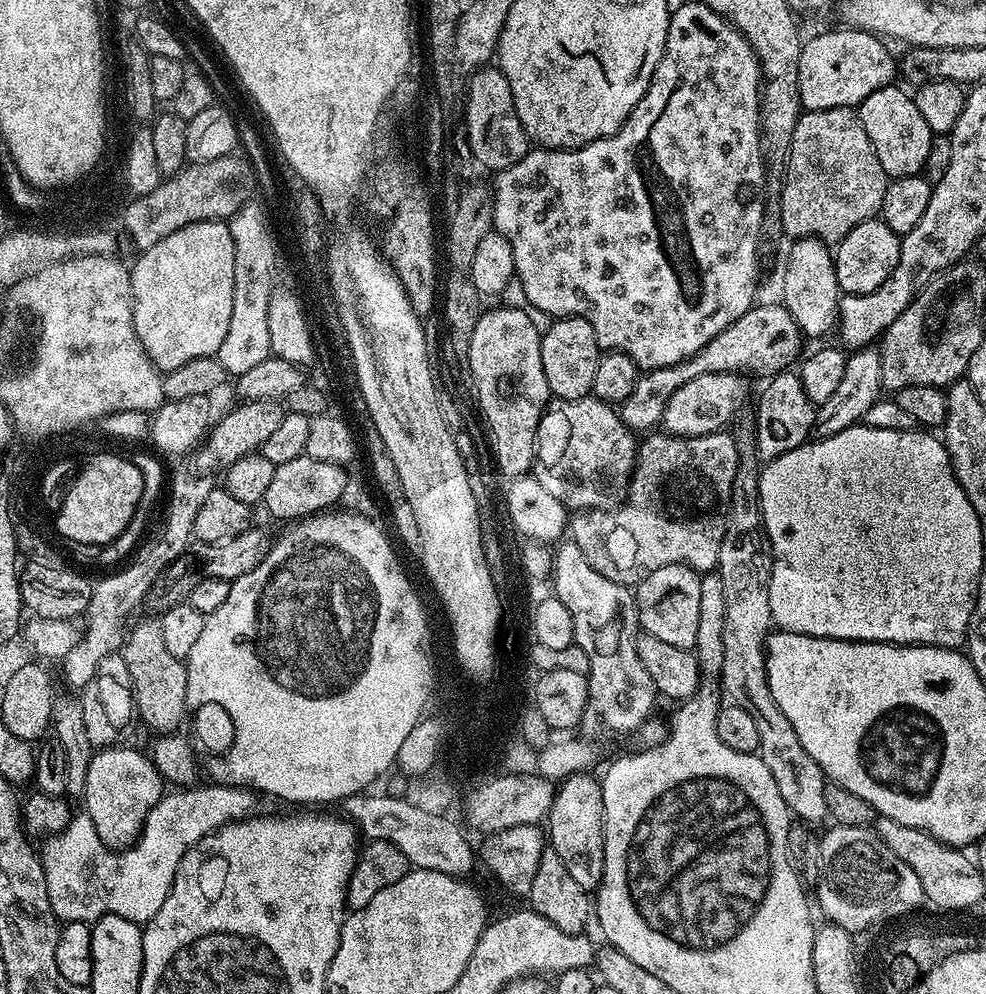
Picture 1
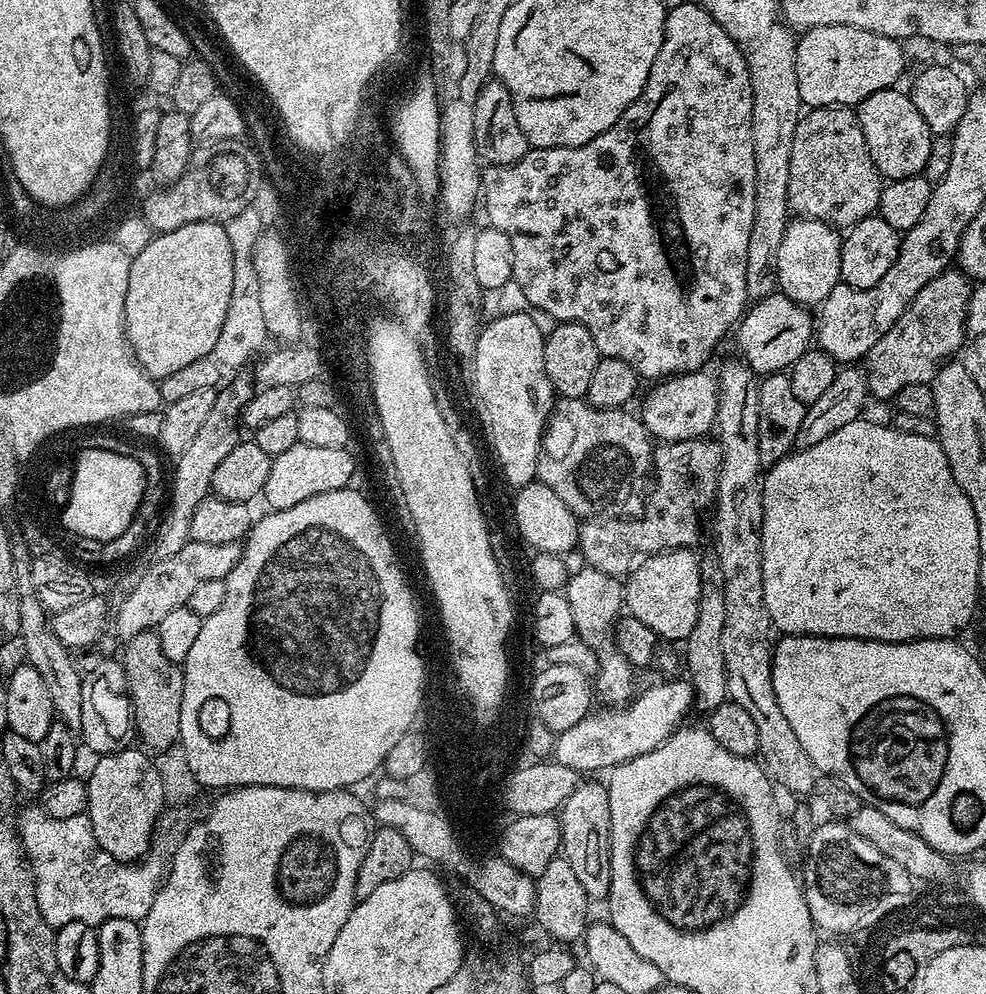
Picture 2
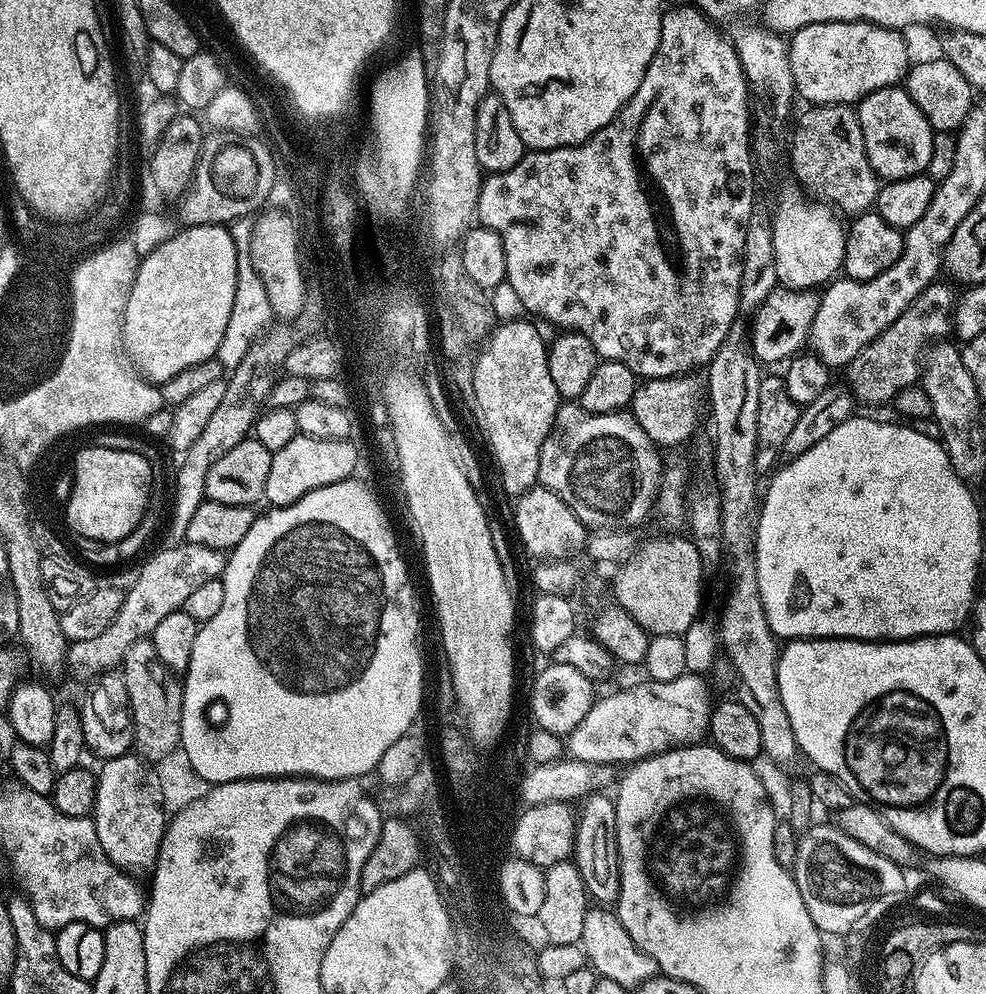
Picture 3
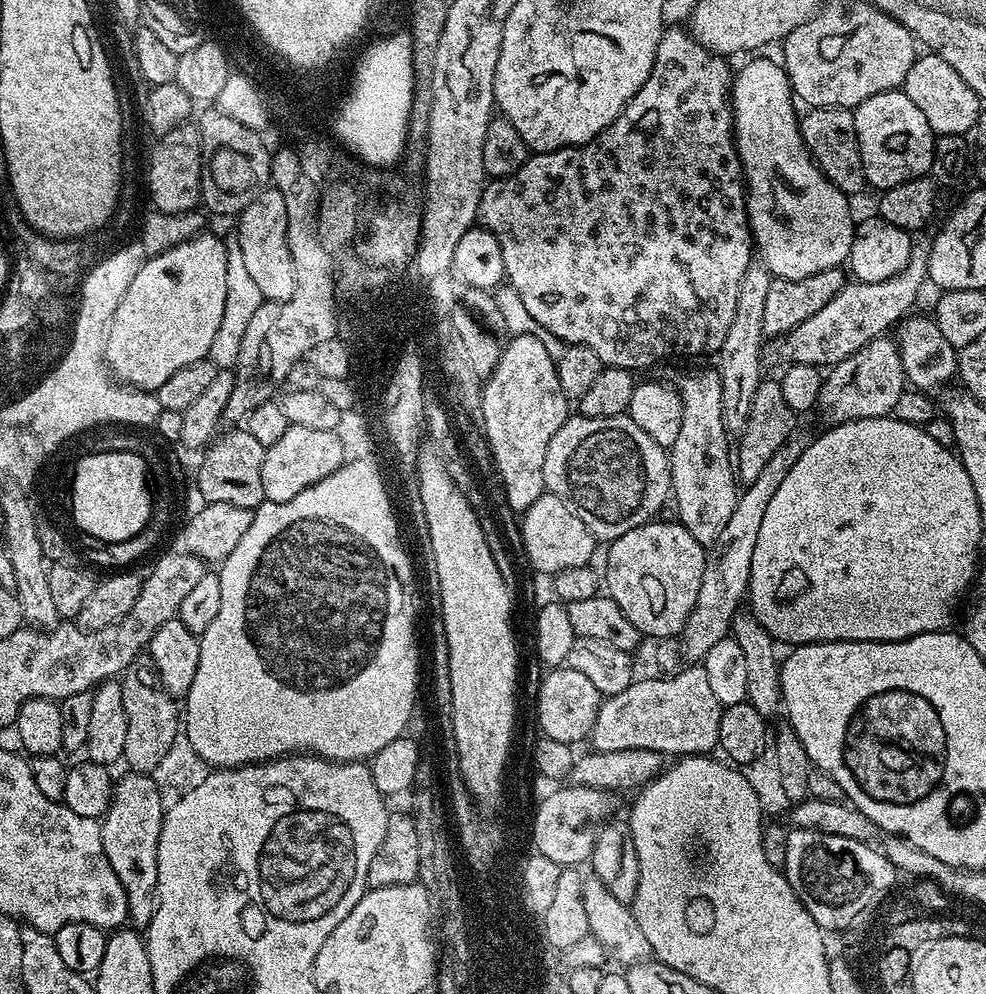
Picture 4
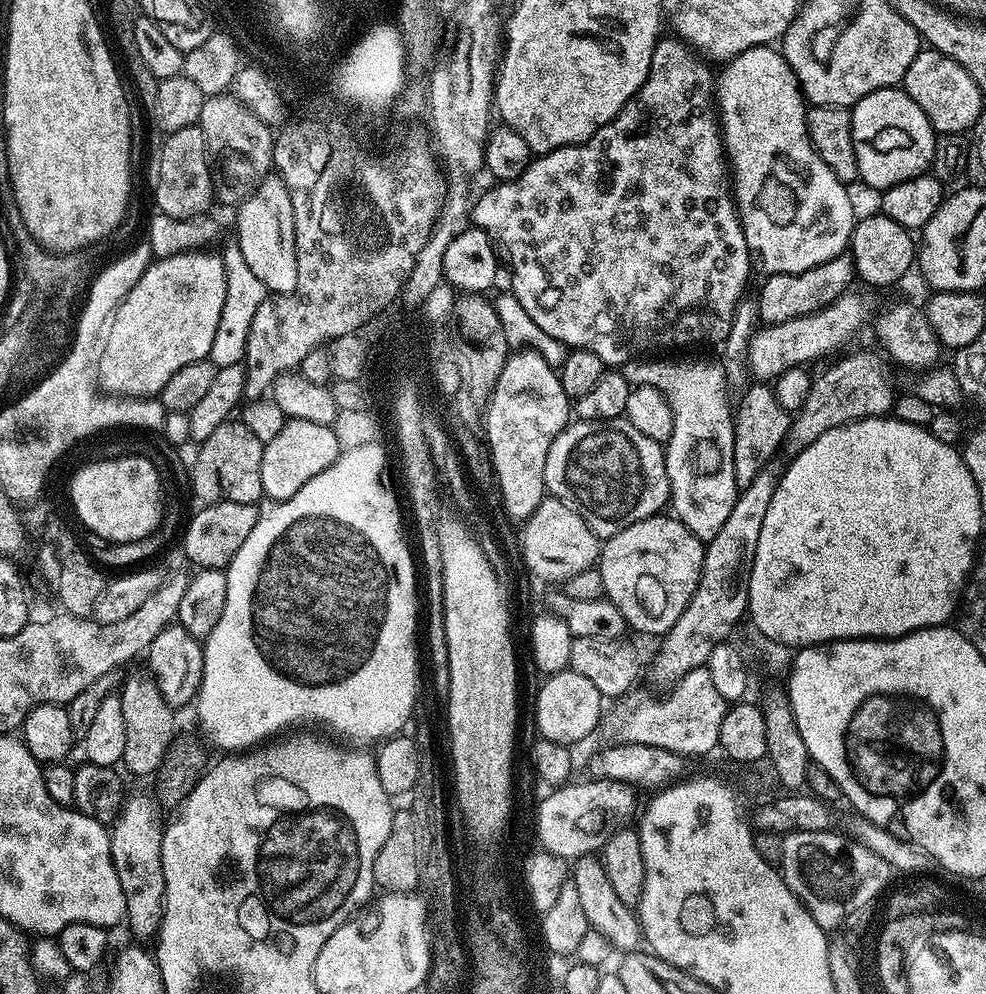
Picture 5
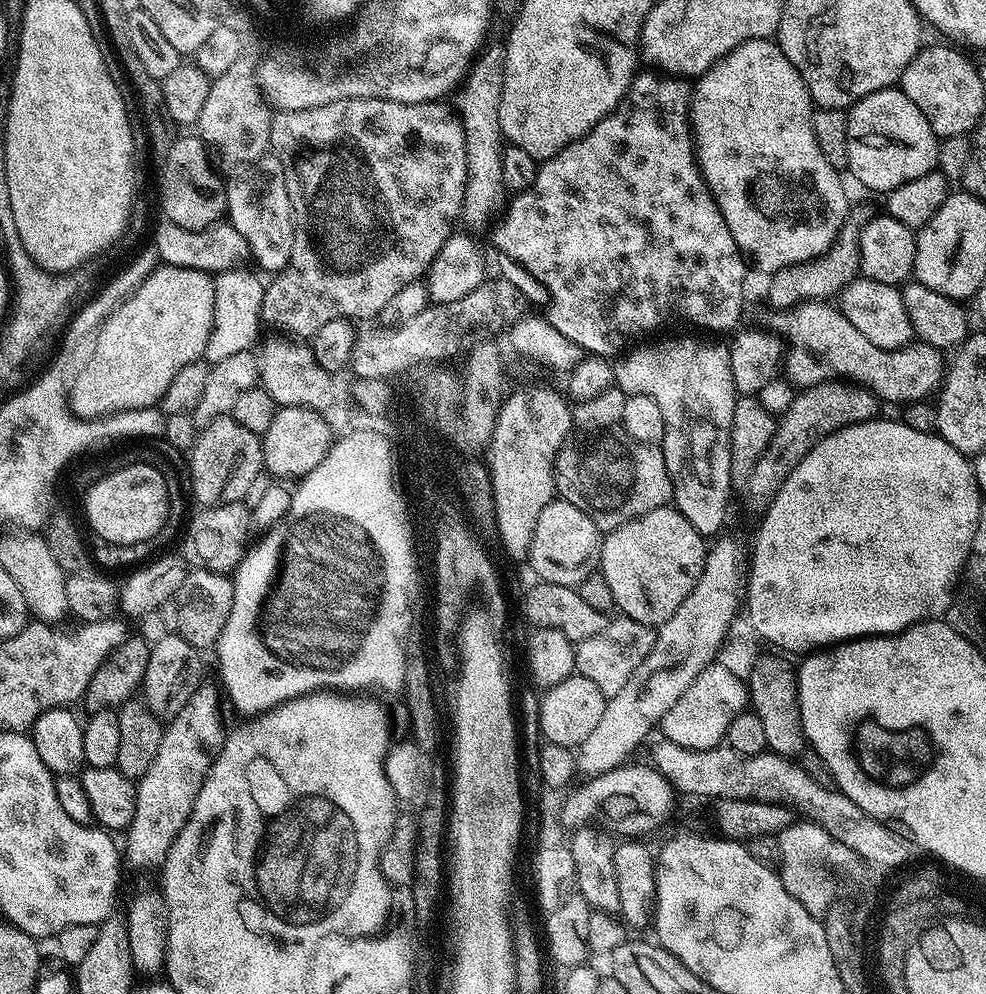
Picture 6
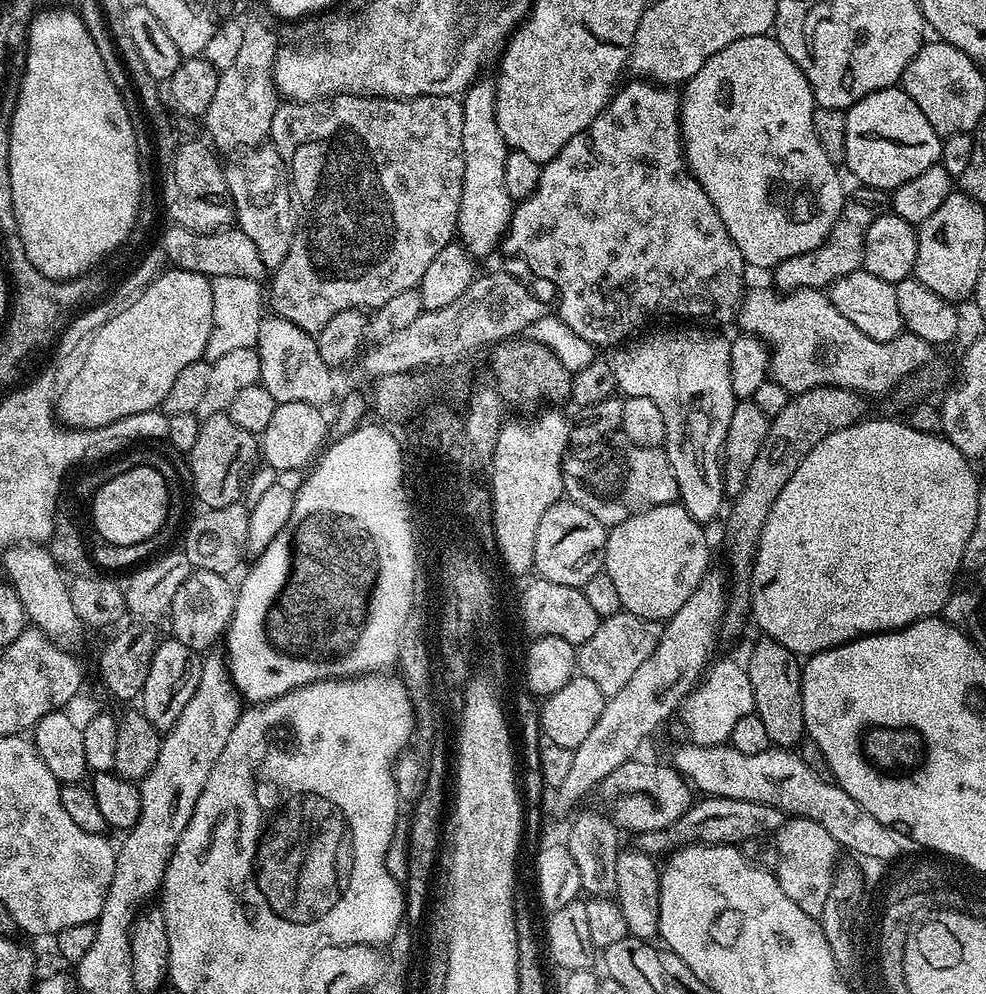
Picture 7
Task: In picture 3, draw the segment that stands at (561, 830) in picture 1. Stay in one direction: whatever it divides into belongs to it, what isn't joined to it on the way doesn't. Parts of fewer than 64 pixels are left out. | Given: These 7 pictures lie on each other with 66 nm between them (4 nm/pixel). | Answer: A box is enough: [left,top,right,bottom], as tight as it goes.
[574,794,620,906]

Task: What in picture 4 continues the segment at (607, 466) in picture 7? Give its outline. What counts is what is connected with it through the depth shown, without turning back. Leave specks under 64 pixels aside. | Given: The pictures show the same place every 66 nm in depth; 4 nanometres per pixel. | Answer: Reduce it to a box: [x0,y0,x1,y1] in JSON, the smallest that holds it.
[542,414,672,542]

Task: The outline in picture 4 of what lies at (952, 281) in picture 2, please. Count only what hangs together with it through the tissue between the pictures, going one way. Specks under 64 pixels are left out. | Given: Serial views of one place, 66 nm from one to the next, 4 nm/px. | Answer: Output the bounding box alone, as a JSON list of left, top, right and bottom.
[818,335,906,425]

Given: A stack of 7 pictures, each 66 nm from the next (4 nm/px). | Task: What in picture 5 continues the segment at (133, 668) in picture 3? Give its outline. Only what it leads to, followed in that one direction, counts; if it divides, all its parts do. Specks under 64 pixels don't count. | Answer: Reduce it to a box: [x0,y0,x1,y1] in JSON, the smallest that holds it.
[118,670,178,776]

